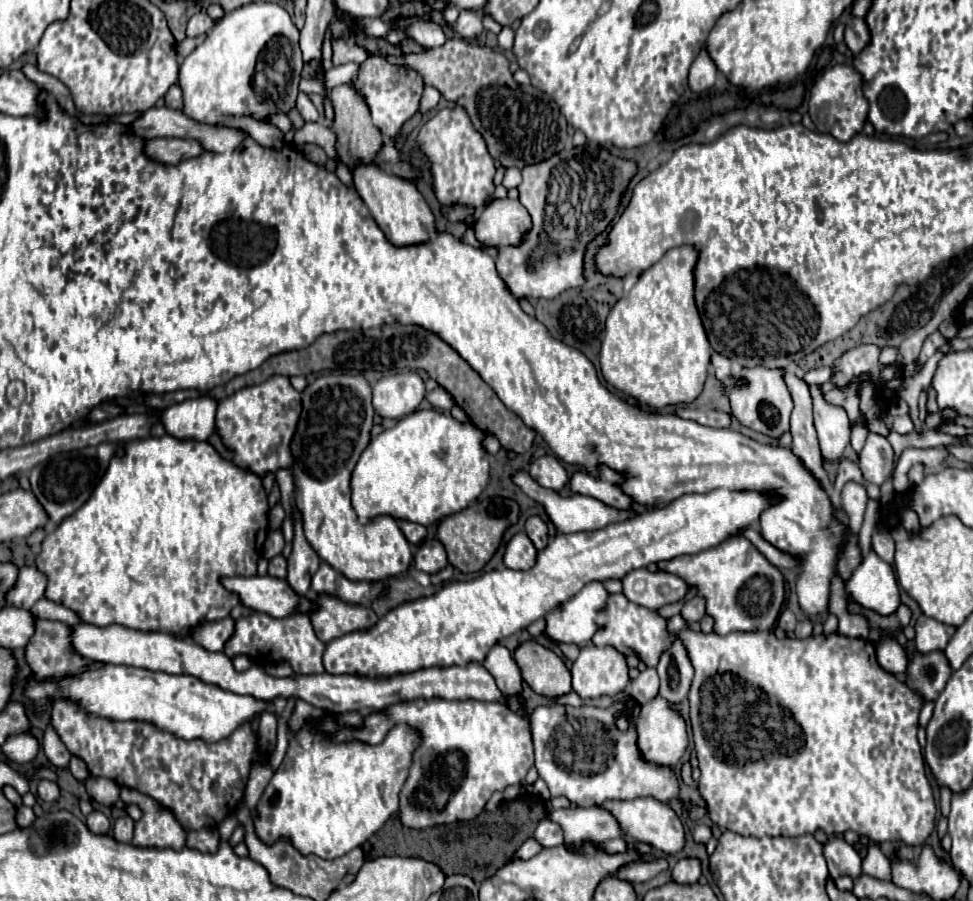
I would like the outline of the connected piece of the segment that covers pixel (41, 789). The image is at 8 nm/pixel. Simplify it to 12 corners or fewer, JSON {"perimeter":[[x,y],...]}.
{"perimeter":[[40,780],[38,796],[46,802],[60,798],[56,782]]}

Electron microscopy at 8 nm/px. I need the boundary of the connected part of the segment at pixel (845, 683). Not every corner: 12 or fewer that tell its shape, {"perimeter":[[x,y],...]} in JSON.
{"perimeter":[[684,630],[742,836],[924,844],[924,698],[870,640]]}

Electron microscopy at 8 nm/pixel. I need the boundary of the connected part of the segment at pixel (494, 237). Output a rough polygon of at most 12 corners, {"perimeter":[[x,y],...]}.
{"perimeter":[[494,200],[478,220],[476,238],[518,244],[530,216],[518,200]]}

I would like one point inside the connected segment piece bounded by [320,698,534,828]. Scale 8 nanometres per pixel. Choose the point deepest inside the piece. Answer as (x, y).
(469, 749)

